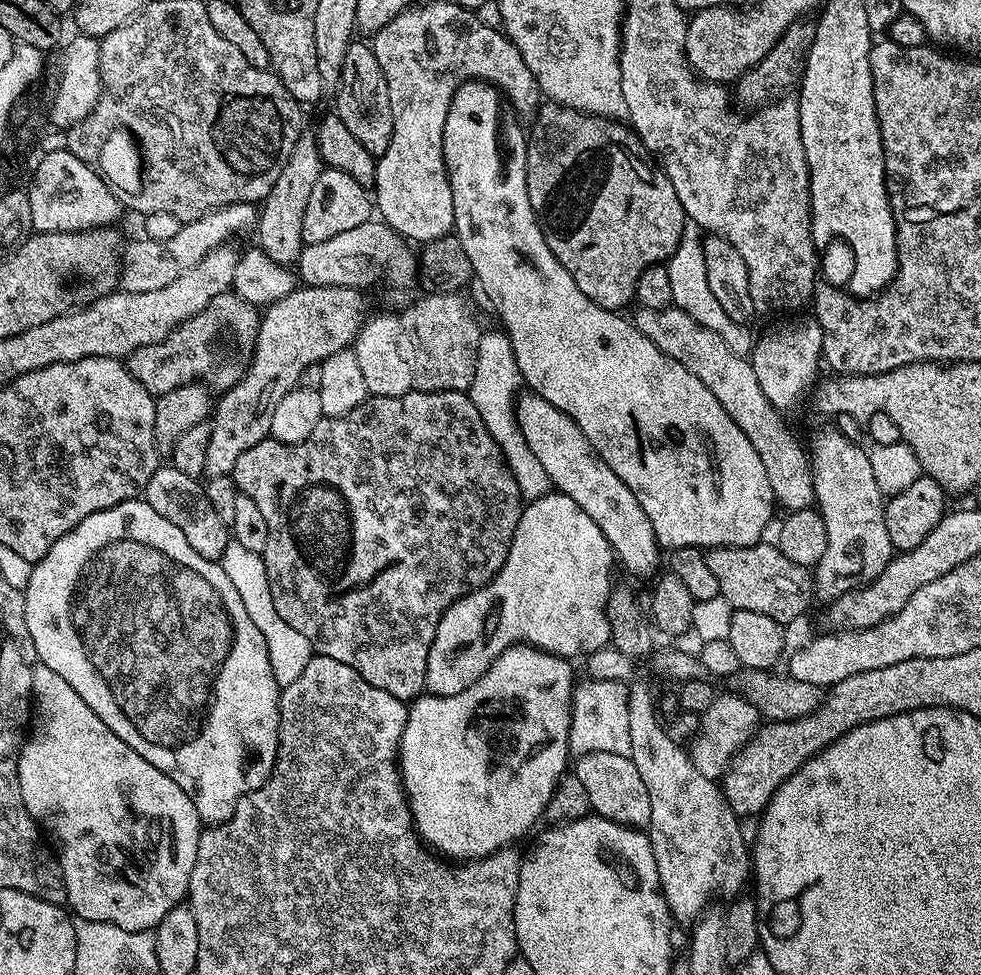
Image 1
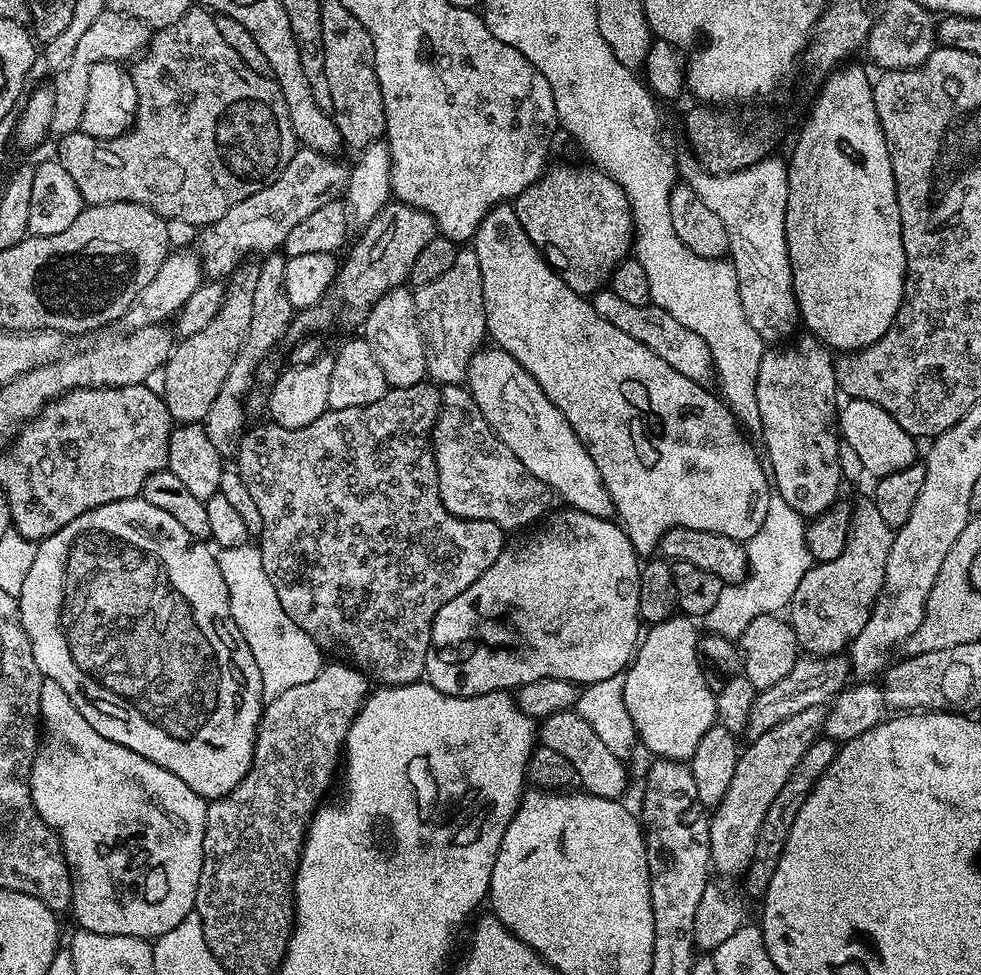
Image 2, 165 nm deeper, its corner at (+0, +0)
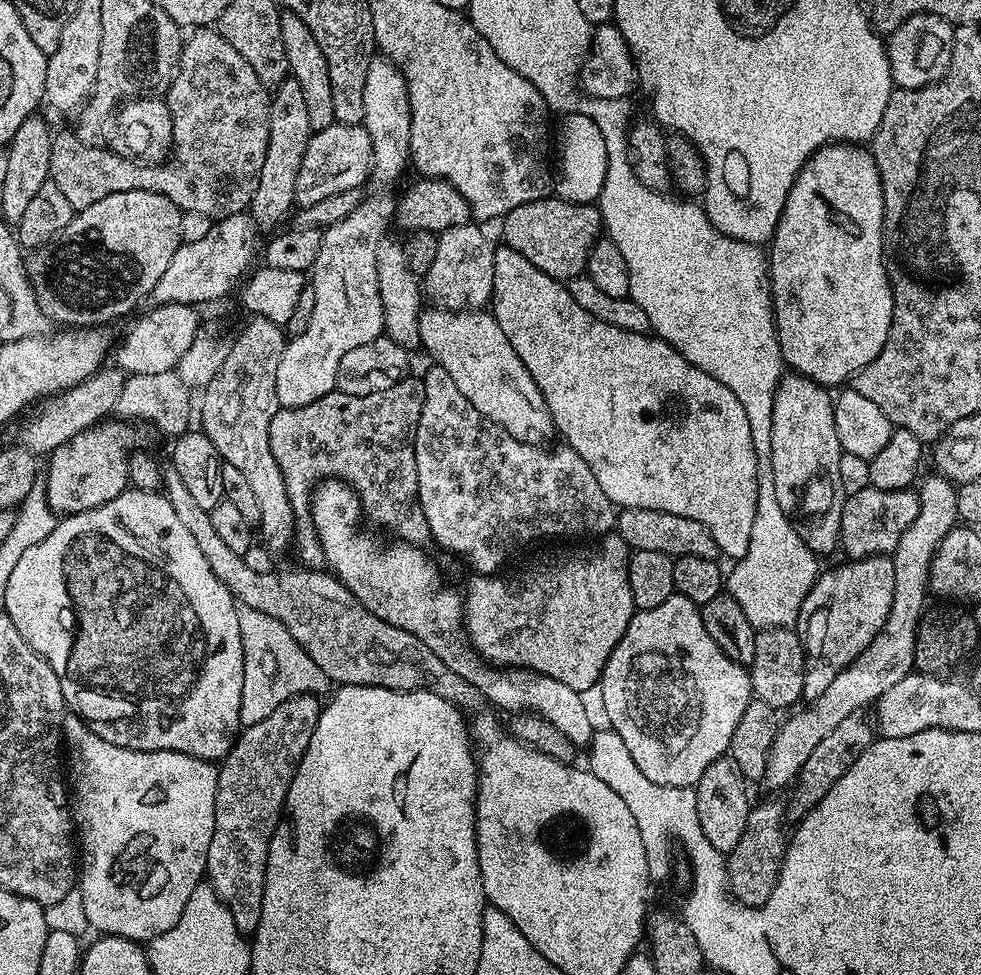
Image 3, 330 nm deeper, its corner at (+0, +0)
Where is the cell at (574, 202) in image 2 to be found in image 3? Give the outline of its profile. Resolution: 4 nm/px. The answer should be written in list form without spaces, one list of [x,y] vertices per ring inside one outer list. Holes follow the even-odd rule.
[[[559,198],[531,200],[514,206],[514,210],[502,217],[501,224],[504,225],[500,232],[507,247],[518,250],[538,270],[561,282],[573,280],[587,269],[590,250],[602,236],[600,209],[595,203],[575,204]]]

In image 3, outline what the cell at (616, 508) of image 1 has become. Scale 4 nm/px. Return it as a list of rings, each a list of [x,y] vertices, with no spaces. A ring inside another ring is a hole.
[[[439,306],[425,307],[420,313],[420,344],[436,356],[435,363],[454,378],[466,402],[478,414],[525,444],[543,445],[544,439],[553,435],[552,415],[542,398],[542,390],[530,378],[530,370],[518,358],[514,346],[506,342],[506,334],[502,334],[502,326],[498,326],[491,311],[449,312]]]

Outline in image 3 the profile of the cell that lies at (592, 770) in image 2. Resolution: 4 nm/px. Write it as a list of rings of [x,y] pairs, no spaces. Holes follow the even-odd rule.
[[[334,479],[317,484],[310,511],[312,526],[324,551],[324,564],[351,590],[359,604],[370,610],[370,614],[426,642],[426,646],[430,646],[450,670],[456,671],[466,682],[473,683],[484,698],[492,699],[508,714],[519,714],[527,709],[546,718],[550,726],[562,730],[570,742],[578,746],[592,743],[594,731],[582,706],[580,693],[566,686],[566,682],[524,670],[493,670],[475,651],[466,647],[462,639],[464,601],[461,593],[452,588],[440,588],[440,576],[435,566],[428,564],[421,547],[400,542],[394,545],[396,547],[384,548],[380,552],[378,541],[359,532],[352,524],[362,520],[360,500],[348,484]]]

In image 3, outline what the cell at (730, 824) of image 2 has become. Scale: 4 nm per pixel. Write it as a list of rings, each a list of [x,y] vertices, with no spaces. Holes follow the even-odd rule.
[[[939,474],[926,476],[918,484],[920,505],[914,522],[910,522],[895,552],[891,553],[894,566],[894,602],[882,630],[874,638],[874,642],[870,642],[870,646],[866,646],[866,650],[862,650],[862,654],[858,654],[854,662],[843,668],[838,678],[834,678],[834,682],[826,686],[824,693],[807,705],[809,708],[801,707],[796,710],[801,712],[793,711],[793,716],[777,727],[776,736],[772,739],[768,756],[764,760],[762,784],[766,787],[787,789],[802,770],[806,758],[810,758],[814,746],[818,746],[818,742],[822,742],[822,738],[826,738],[826,734],[830,734],[830,730],[834,730],[834,726],[838,726],[842,718],[857,715],[862,710],[860,708],[875,703],[878,697],[913,671],[916,630],[921,618],[916,613],[916,556],[929,556],[931,560],[934,559],[943,538],[958,524],[956,488],[953,481]]]

